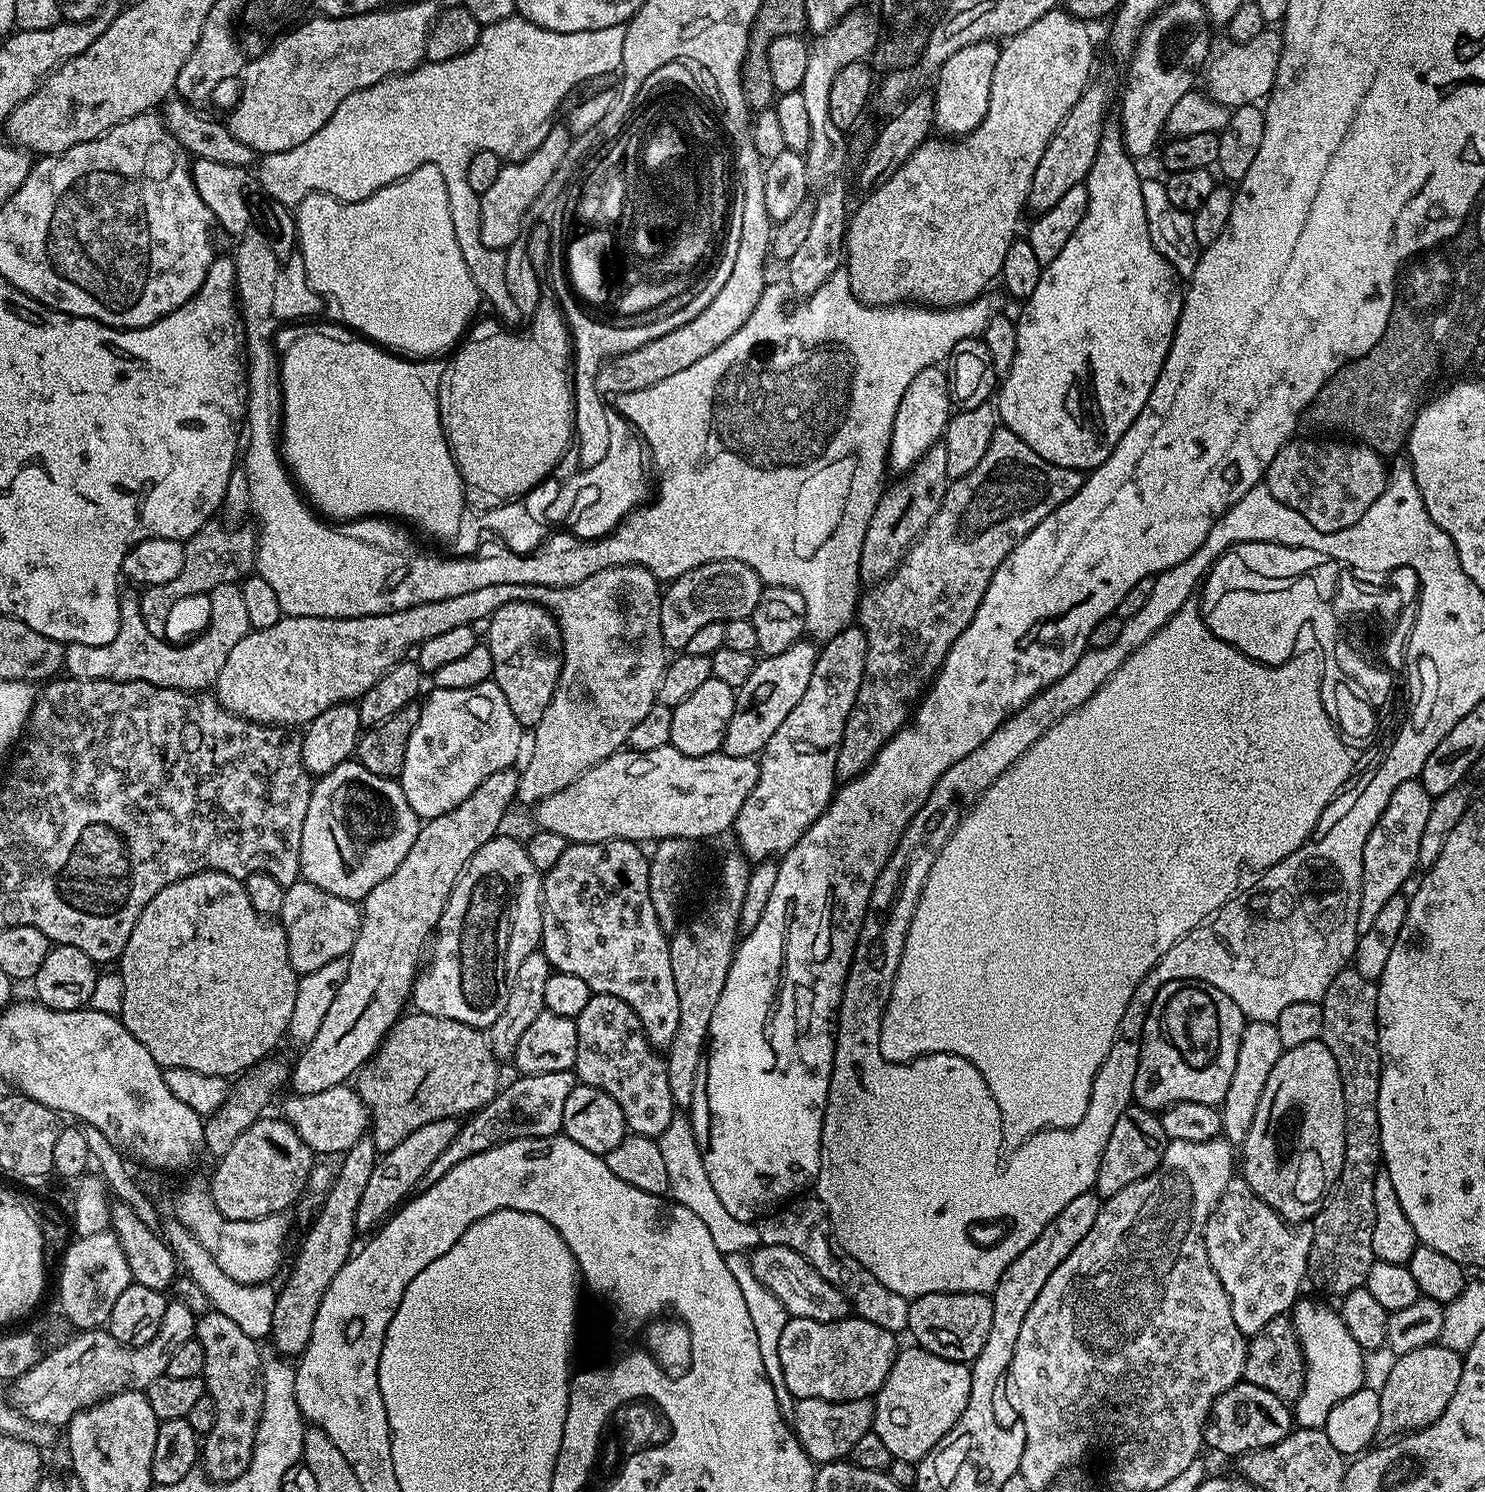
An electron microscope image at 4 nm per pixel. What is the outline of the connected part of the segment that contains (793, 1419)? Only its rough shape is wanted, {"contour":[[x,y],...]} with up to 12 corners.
{"contour":[[796,1400],[790,1427],[817,1465],[872,1431],[867,1400]]}

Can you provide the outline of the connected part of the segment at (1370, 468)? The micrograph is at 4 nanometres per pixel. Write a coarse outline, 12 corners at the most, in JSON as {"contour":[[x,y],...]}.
{"contour":[[1293,438],[1263,483],[1314,530],[1354,526],[1384,493],[1385,457]]}

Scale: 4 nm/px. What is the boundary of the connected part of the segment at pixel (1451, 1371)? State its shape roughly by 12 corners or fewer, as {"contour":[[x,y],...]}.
{"contour":[[1435,1342],[1391,1361],[1381,1441],[1442,1418],[1463,1355]]}

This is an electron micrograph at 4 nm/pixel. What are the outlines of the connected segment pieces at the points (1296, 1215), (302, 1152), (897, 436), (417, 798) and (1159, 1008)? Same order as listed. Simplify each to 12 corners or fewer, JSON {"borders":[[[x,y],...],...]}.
{"borders":[[[1321,1039],[1274,1062],[1242,1178],[1289,1225],[1340,1179],[1346,1098]],[[261,1118],[219,1157],[210,1191],[231,1220],[287,1213],[314,1153]],[[943,367],[898,402],[888,467],[909,472],[941,443],[954,405]],[[492,680],[433,687],[398,777],[424,822],[521,759]],[[1198,980],[1158,990],[1132,1099],[1224,1103],[1246,1018]]]}

